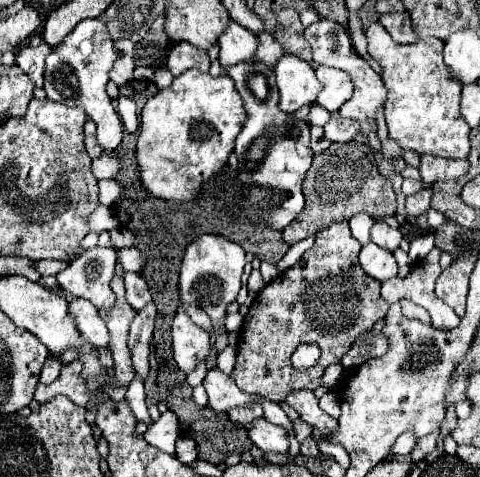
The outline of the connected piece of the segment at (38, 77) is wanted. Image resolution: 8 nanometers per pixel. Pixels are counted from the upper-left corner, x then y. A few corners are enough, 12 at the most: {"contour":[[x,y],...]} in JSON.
{"contour":[[47,43],[23,47],[17,65],[43,87],[45,57],[53,49]]}

